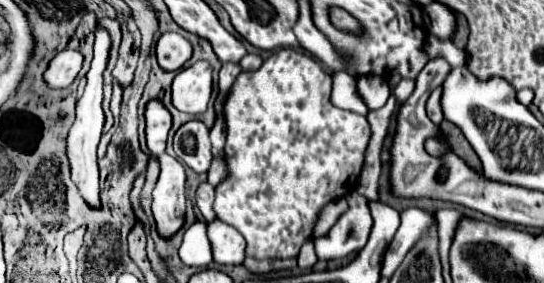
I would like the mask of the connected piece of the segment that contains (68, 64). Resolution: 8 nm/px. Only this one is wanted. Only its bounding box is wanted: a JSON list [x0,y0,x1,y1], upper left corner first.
[44,49,82,89]

